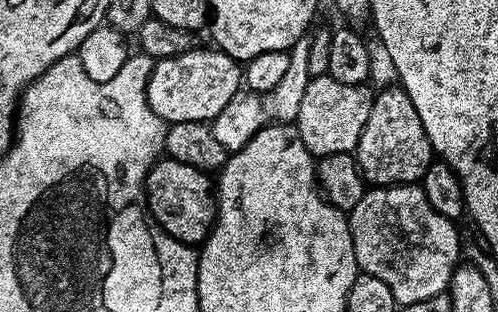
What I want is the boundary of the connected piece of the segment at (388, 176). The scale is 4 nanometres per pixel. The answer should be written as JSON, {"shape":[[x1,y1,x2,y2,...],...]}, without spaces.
{"shape":[[400,86,385,88,374,95,371,114,367,114,367,126,363,126,363,134,355,149,355,159,361,171,361,177,369,186,417,184,423,179,429,165,434,163,435,153,427,138,427,130,423,130,419,110,415,110,415,102,411,102,411,98,405,93,404,88]]}

